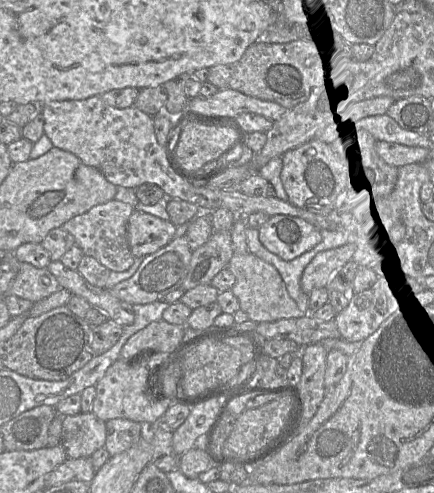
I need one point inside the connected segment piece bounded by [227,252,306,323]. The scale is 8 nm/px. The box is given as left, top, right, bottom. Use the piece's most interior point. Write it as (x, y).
(262, 295)

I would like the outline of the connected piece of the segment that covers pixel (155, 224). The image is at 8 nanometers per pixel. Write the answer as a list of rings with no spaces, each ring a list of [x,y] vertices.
[[[134,209],[128,220],[127,236],[131,253],[135,258],[143,258],[168,244],[176,234],[176,225],[170,221]]]

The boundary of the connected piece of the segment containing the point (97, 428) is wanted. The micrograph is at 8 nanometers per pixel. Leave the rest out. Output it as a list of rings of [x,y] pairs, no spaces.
[[[93,412],[63,417],[61,445],[67,458],[90,458],[98,449],[105,447],[106,437],[105,422]]]

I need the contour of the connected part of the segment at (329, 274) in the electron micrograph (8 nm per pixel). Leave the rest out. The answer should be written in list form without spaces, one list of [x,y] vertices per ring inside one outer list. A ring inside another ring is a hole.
[[[353,244],[319,252],[305,267],[301,276],[301,288],[305,294],[318,288],[326,288],[331,278],[338,273],[356,251]]]

